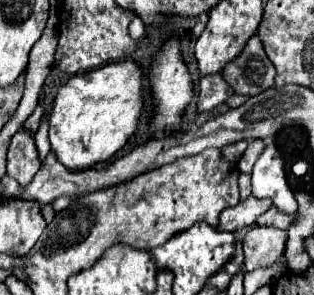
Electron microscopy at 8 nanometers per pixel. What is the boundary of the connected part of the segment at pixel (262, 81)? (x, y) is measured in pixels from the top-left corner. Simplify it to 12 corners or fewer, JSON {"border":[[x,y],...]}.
{"border":[[258,34],[224,70],[234,94],[256,96],[276,70]]}

